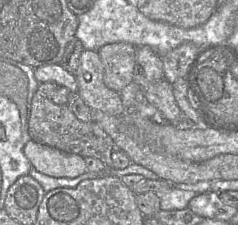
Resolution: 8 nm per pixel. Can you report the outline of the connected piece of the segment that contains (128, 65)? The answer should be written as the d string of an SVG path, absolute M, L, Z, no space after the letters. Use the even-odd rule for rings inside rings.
M124 42L106 44L98 50L108 88L119 93L134 81L136 50L136 46Z

